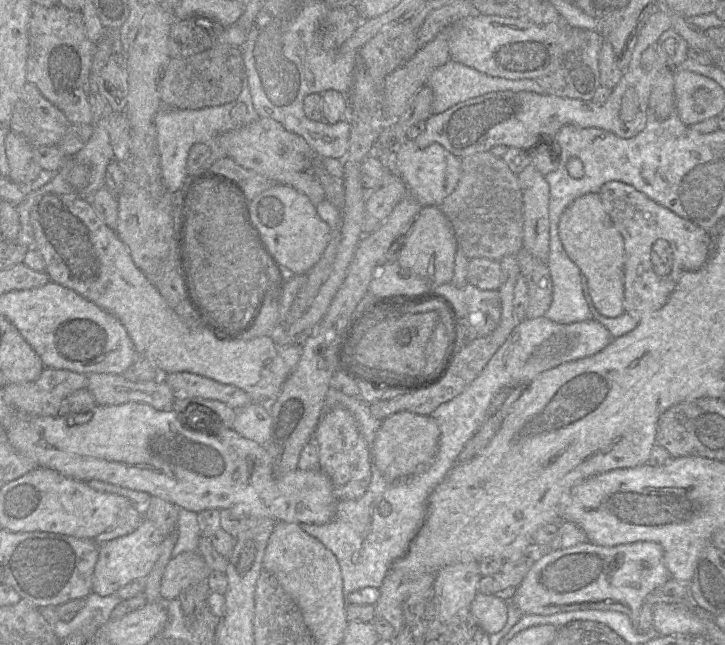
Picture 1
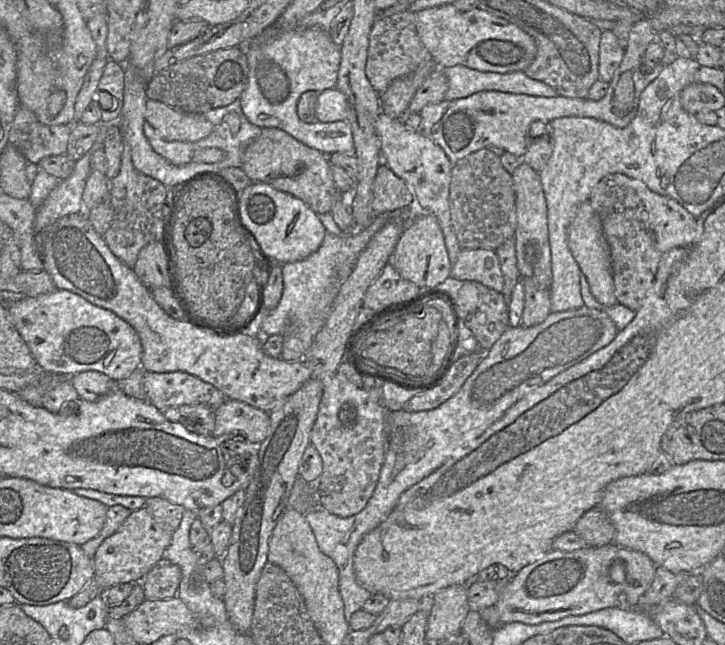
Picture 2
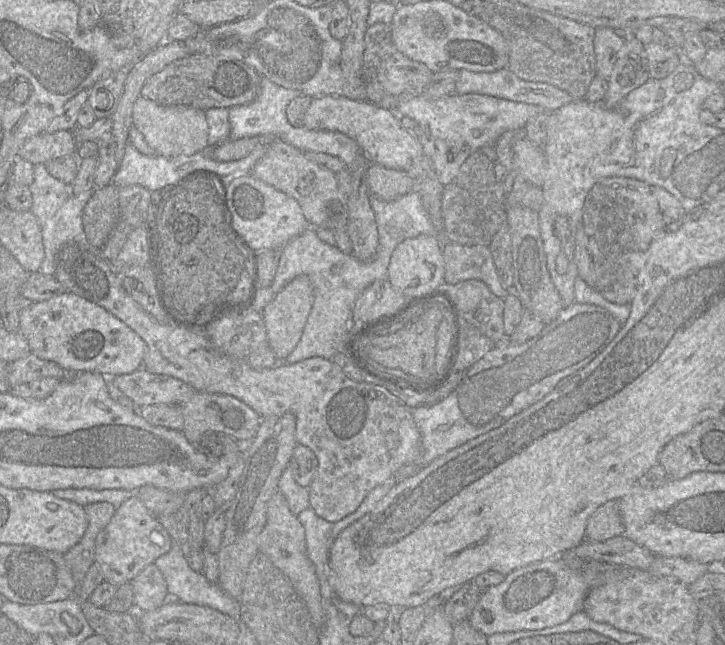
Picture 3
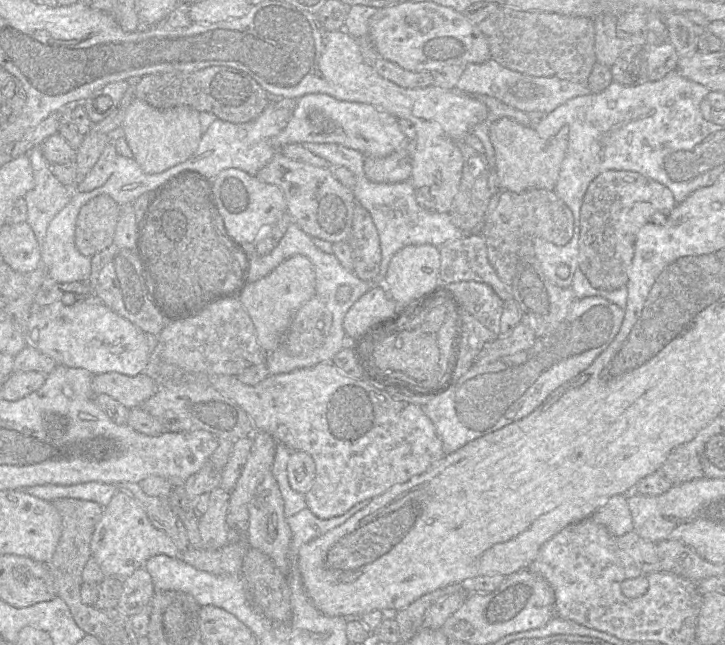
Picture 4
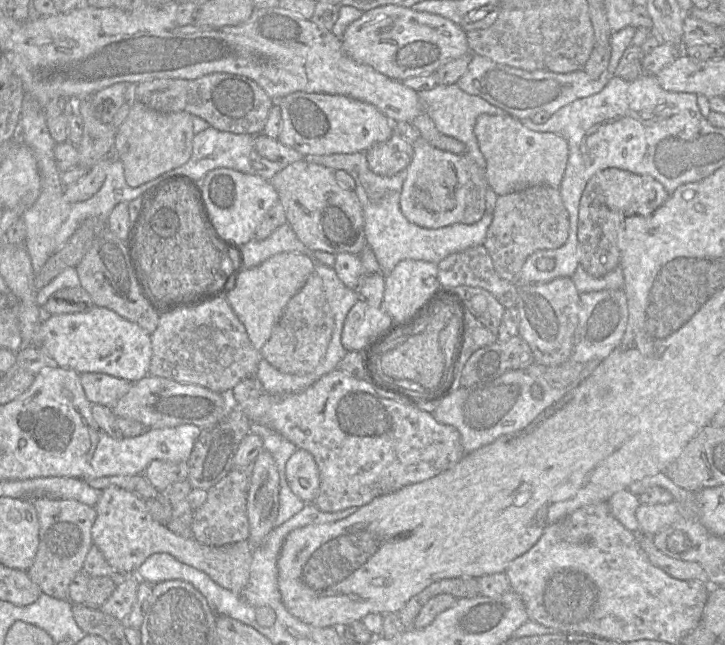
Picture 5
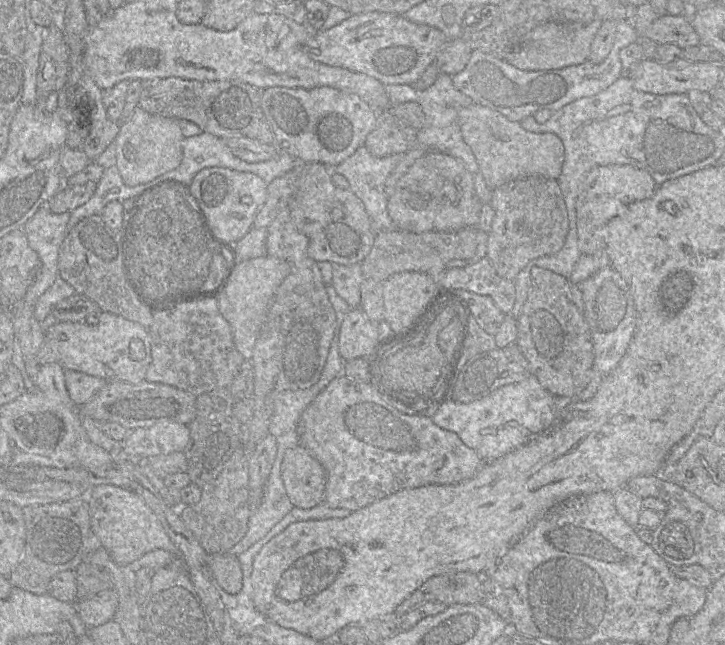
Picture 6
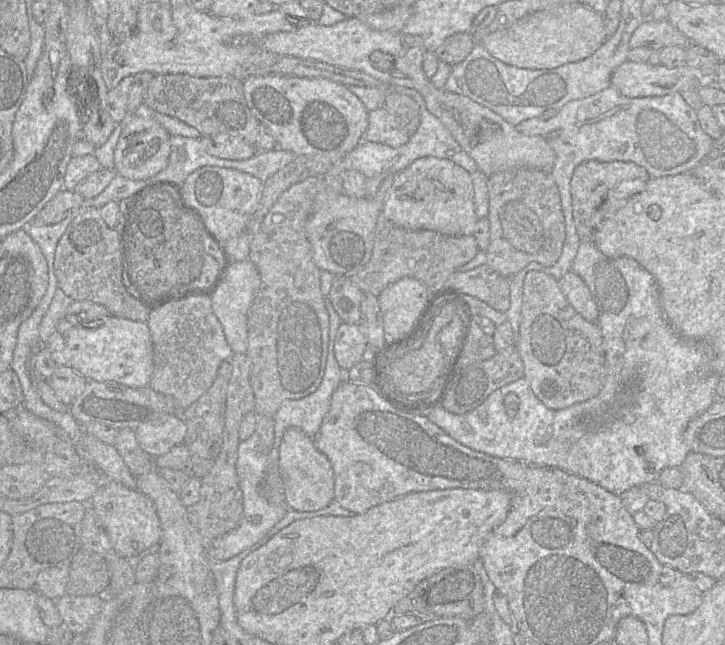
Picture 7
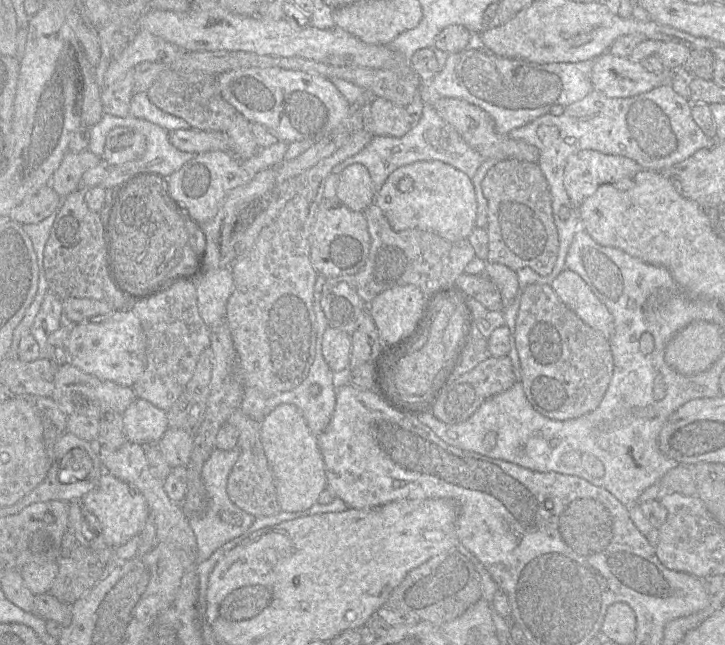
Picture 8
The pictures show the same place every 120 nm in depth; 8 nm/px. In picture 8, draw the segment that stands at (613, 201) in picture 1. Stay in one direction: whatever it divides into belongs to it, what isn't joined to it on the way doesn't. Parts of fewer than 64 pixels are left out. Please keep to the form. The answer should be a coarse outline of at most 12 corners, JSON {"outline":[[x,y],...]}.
{"outline":[[595,150],[568,157],[563,184],[578,209],[602,184],[627,190],[642,167]]}

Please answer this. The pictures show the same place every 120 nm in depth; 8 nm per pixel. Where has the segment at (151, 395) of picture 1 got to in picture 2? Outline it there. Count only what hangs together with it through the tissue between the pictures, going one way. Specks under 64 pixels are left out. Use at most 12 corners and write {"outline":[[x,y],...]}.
{"outline":[[97,371],[69,377],[79,398],[96,401],[117,388]]}

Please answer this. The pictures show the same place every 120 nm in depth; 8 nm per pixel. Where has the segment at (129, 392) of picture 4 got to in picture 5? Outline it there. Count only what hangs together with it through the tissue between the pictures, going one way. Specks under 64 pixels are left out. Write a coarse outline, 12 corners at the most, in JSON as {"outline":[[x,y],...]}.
{"outline":[[82,373],[91,404],[112,408],[132,383],[103,373]]}

